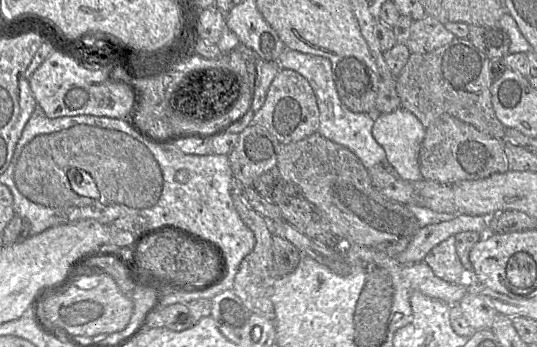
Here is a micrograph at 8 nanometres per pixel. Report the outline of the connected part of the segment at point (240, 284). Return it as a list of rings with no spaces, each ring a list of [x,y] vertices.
[[[237,183],[232,189],[232,199],[240,217],[247,227],[252,230],[256,239],[254,249],[240,263],[232,290],[254,314],[259,314],[269,320],[275,320],[272,296],[274,294],[274,285],[279,277],[275,270],[273,258],[273,233],[270,222],[248,204],[243,194],[243,187]]]

